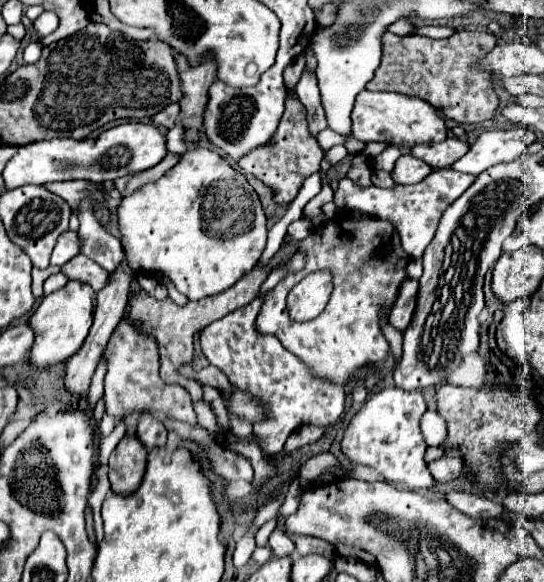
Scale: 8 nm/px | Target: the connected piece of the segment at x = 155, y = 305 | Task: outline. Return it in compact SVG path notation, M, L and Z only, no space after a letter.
M293 241L283 243L283 245L279 247L279 251L271 257L271 261L269 261L265 267L259 267L259 263L257 263L257 267L255 267L251 273L247 273L243 279L239 279L233 287L229 287L229 289L225 289L225 291L221 291L221 293L217 293L217 295L199 299L199 301L187 301L187 305L183 305L183 307L177 305L171 297L159 301L159 299L155 299L153 295L149 295L149 293L143 291L143 289L133 291L133 295L131 295L131 299L129 299L129 303L131 303L129 307L131 307L131 315L133 315L135 323L143 329L143 333L151 333L151 335L157 339L159 355L161 355L161 377L163 377L167 383L183 385L183 387L189 391L189 395L191 395L191 399L193 399L195 413L197 413L197 423L199 423L203 429L207 429L207 431L211 431L211 433L215 433L215 435L219 435L219 437L223 437L223 435L227 433L227 429L217 423L217 415L213 413L211 405L203 399L203 389L201 389L201 385L199 385L197 381L193 381L193 379L183 377L183 375L179 373L179 367L193 361L193 335L199 333L203 327L207 327L207 323L211 323L211 321L215 321L215 319L221 319L221 317L227 315L229 311L235 311L235 309L247 305L251 299L255 299L255 297L259 295L259 289L261 289L263 281L267 279L267 275L269 275L273 269L277 269L287 257L291 257L291 255L297 251L295 247L297 247L297 245L295 245Z

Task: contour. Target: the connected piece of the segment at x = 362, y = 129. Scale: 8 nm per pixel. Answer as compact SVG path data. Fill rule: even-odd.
M361 91L357 95L353 113L351 113L353 125L351 125L351 135L363 143L371 141L385 141L393 145L405 145L413 147L417 141L421 143L439 143L447 137L447 127L445 119L435 111L435 107L423 103L421 99L399 95L399 93L371 93L371 91Z

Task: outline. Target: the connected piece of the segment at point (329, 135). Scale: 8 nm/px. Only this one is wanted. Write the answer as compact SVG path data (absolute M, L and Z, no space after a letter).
M325 129L325 131L321 131L319 135L317 135L317 141L319 141L319 145L323 147L323 149L329 149L329 147L333 147L333 145L339 145L341 141L345 141L339 133L335 133L335 131L331 131L331 129Z

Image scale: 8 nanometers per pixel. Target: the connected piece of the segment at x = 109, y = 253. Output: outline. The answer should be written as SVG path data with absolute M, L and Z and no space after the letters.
M87 199L80 203L78 219L81 223L81 227L79 227L79 249L81 249L81 253L87 255L89 259L93 259L95 263L99 263L103 269L113 271L115 265L123 257L121 241L97 223L97 219L93 217L93 205Z

